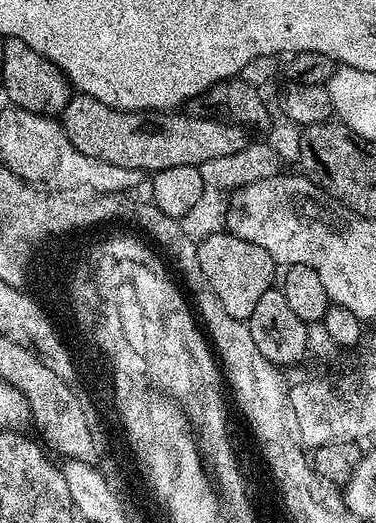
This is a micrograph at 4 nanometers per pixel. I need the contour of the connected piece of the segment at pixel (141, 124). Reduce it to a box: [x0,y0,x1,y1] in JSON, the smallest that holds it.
[60,93,248,175]

